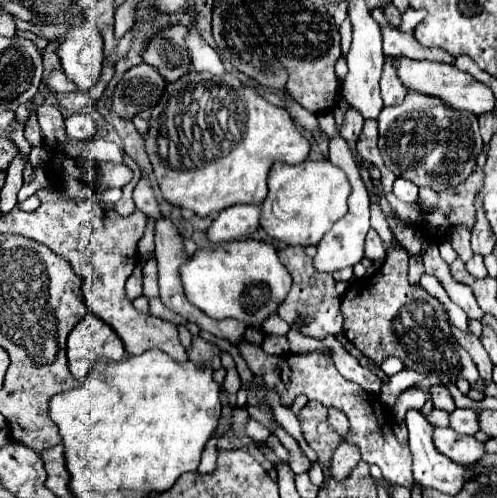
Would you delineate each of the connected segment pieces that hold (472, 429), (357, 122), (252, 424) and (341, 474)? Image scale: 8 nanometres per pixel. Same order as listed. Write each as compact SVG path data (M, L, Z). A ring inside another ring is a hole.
M455 409L451 415L451 427L457 433L465 433L465 435L475 435L479 431L479 421L477 421L477 411L473 409Z
M349 108L345 114L340 135L351 144L355 143L361 133L364 125L364 119L358 111L353 108Z
M249 419L249 421L247 421L247 425L245 425L245 433L247 433L247 437L257 439L257 441L265 441L265 439L269 437L267 429L265 429L261 423L257 423L255 419Z
M346 441L341 442L332 458L332 471L335 481L347 479L347 475L351 475L353 467L356 467L360 460L361 453L357 446L347 445Z

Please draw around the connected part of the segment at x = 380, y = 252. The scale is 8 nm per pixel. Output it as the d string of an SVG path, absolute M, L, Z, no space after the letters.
M371 229L367 233L367 241L365 241L365 257L375 261L375 259L381 259L385 255L385 249L383 249L383 241L377 237L377 233Z

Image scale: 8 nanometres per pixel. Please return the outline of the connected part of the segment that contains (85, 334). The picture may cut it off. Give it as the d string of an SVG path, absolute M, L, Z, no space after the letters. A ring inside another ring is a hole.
M87 313L67 339L67 359L73 377L83 381L85 371L93 369L99 355L103 359L119 361L125 357L125 349L117 333L107 323L97 315Z

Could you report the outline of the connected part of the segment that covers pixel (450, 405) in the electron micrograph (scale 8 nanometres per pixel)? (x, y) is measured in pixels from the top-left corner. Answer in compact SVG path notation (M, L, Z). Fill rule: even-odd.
M433 385L433 387L431 387L431 399L433 399L435 409L443 409L443 411L447 411L447 413L451 413L451 411L455 409L453 397L449 395L449 391L447 391L443 385Z

